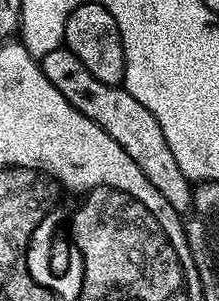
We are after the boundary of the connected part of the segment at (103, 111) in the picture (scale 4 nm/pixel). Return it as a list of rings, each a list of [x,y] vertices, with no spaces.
[[[47,48],[40,58],[40,64],[48,83],[52,83],[52,87],[56,87],[56,91],[60,91],[60,95],[64,95],[64,99],[68,99],[68,103],[80,111],[80,115],[99,125],[105,133],[112,135],[112,139],[116,139],[116,143],[120,143],[120,147],[124,147],[124,151],[128,151],[132,163],[144,171],[144,179],[148,179],[148,183],[152,183],[152,187],[156,187],[156,191],[160,191],[160,195],[172,203],[174,210],[179,215],[189,214],[194,208],[195,186],[184,175],[184,171],[180,171],[176,159],[172,159],[172,147],[168,147],[164,131],[160,131],[156,115],[152,115],[144,103],[132,99],[130,92],[122,85],[100,83],[100,79],[96,79],[96,75],[92,75],[92,71],[88,71],[88,67],[84,67],[84,63],[80,63],[80,59],[76,59],[68,48]]]

